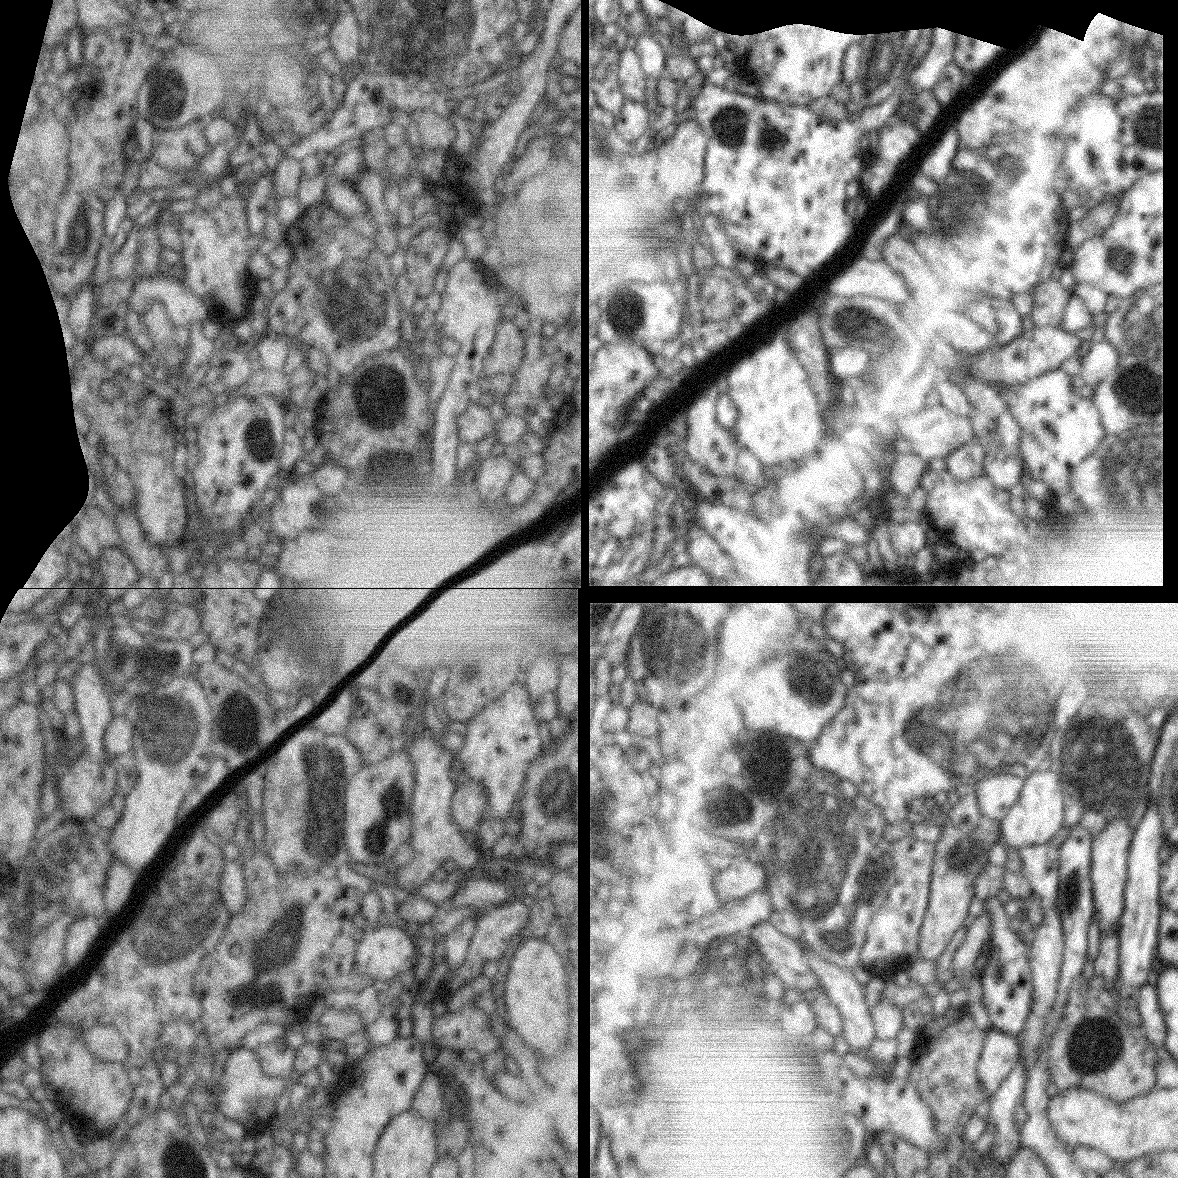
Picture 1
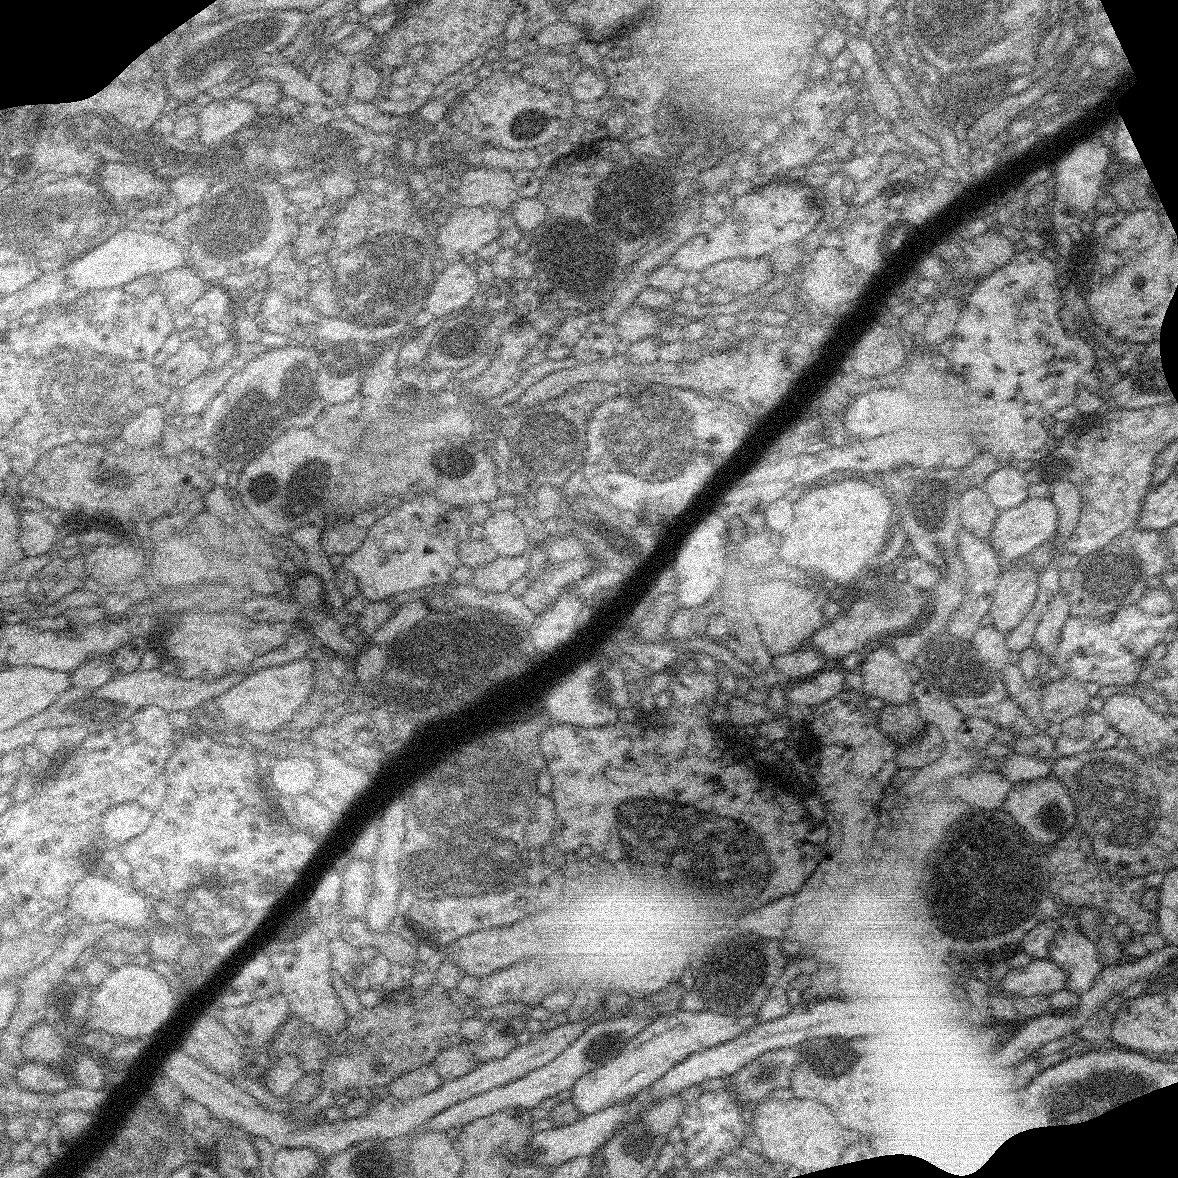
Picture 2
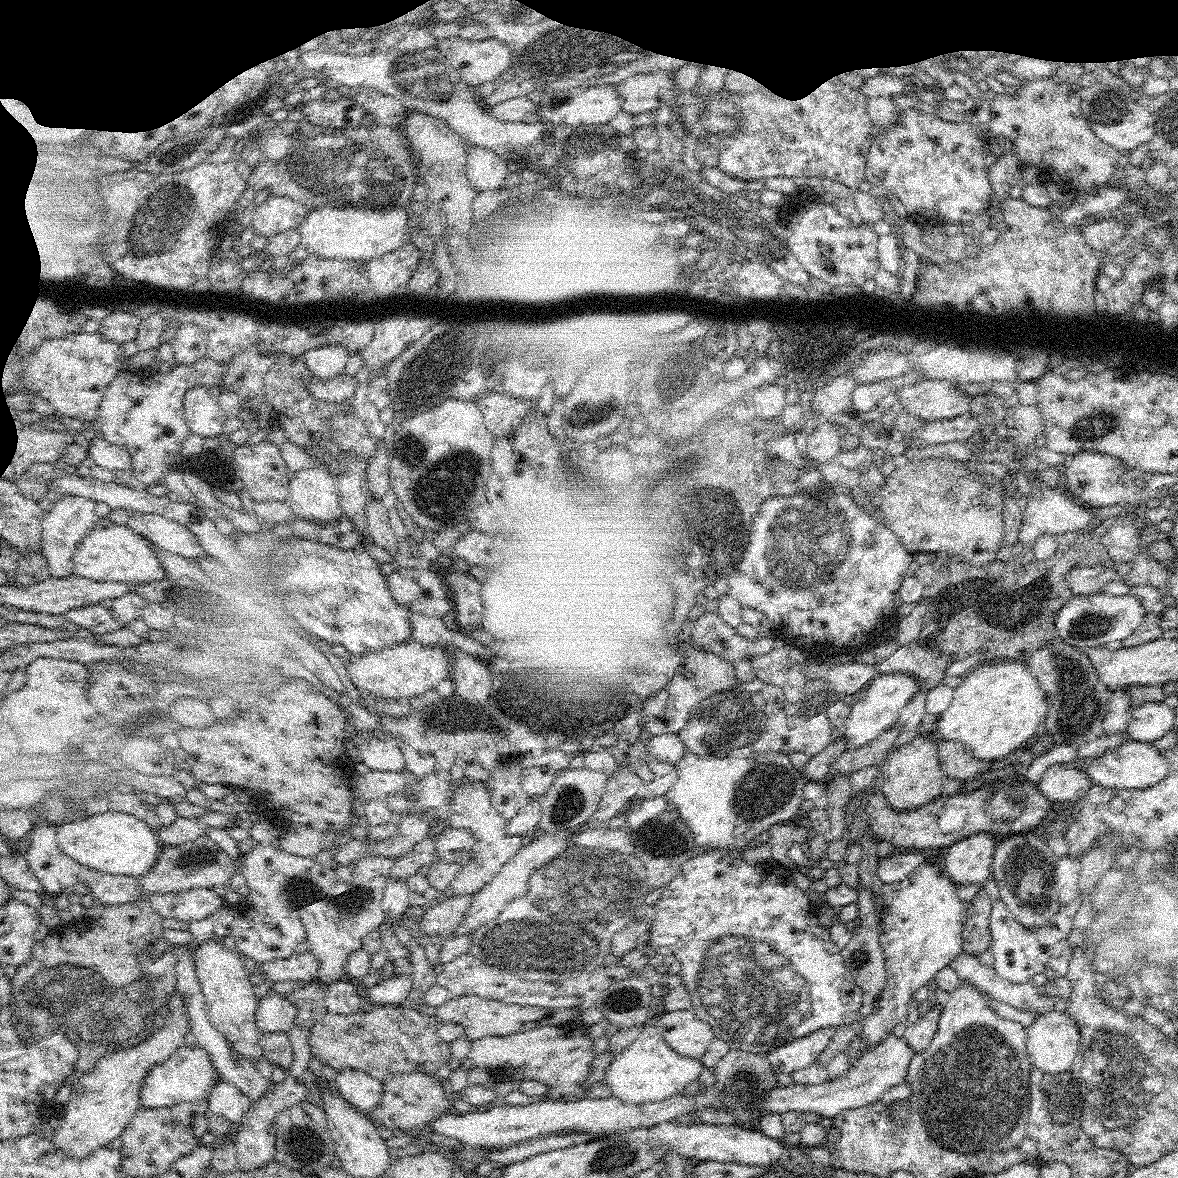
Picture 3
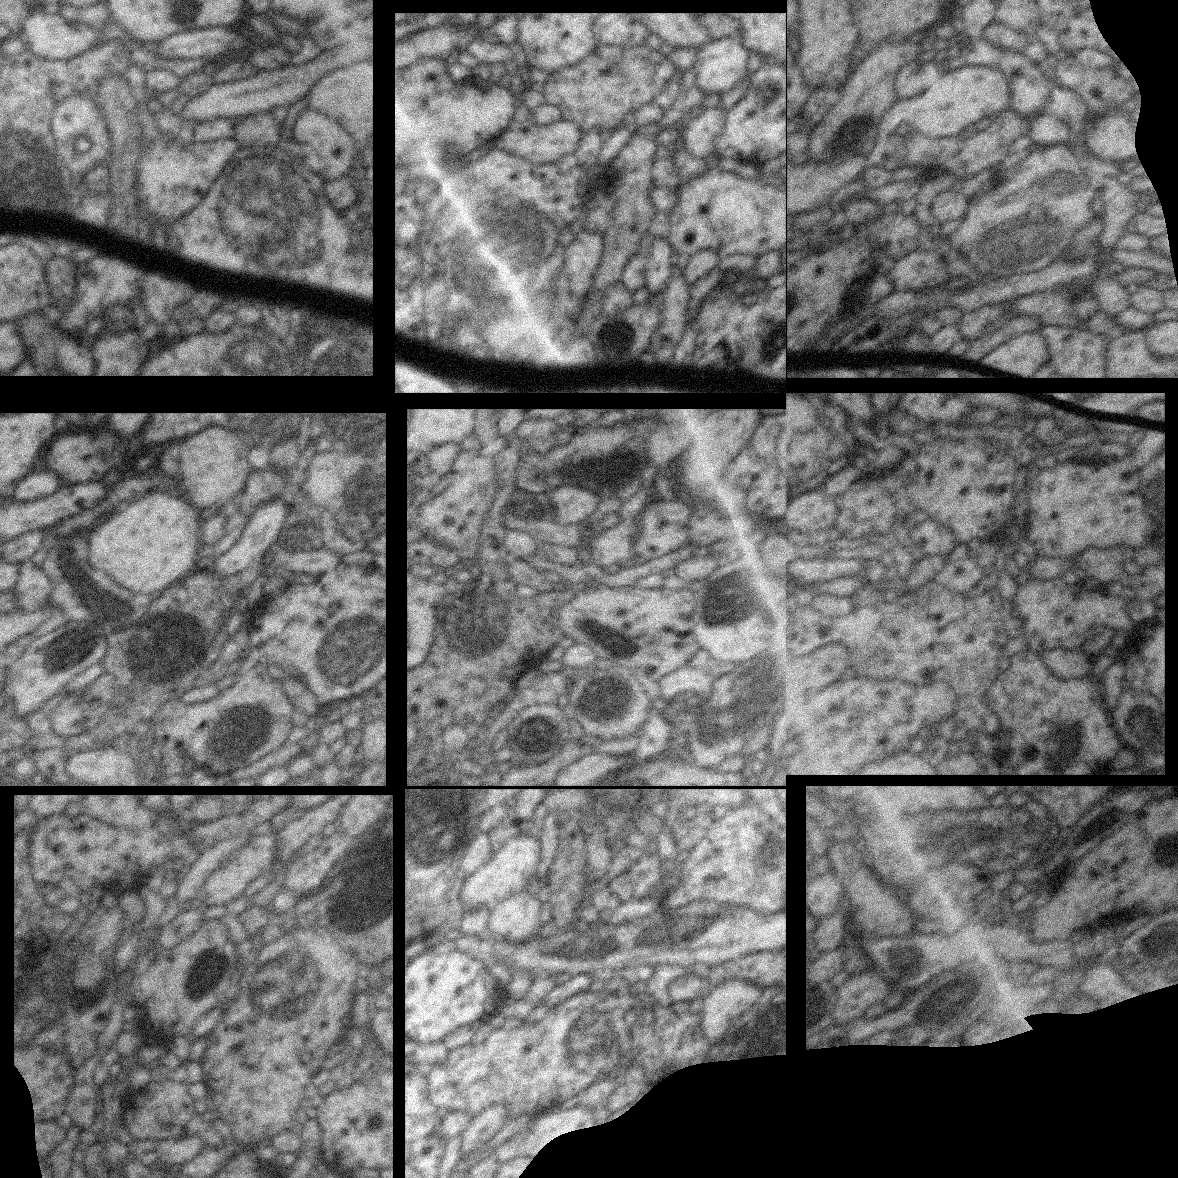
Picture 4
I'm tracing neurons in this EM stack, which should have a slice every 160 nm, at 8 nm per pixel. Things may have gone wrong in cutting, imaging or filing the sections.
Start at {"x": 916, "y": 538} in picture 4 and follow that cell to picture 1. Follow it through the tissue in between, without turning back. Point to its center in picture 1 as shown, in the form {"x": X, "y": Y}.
{"x": 278, "y": 1059}

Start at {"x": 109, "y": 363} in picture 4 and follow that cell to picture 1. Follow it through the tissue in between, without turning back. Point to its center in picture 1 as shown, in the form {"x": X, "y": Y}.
{"x": 934, "y": 434}

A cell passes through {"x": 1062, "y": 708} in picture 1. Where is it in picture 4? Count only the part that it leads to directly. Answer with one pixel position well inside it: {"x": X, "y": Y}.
{"x": 170, "y": 179}

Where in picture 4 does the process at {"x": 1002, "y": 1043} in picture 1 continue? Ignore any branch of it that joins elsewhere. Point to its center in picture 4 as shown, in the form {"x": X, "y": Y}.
{"x": 613, "y": 25}

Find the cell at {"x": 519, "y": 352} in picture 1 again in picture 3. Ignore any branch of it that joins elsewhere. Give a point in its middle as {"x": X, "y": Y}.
{"x": 932, "y": 401}

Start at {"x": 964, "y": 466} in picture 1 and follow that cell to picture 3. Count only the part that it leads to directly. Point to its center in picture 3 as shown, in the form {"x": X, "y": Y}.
{"x": 976, "y": 938}

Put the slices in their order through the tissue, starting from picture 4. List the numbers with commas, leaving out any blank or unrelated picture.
4, 3, 2, 1

